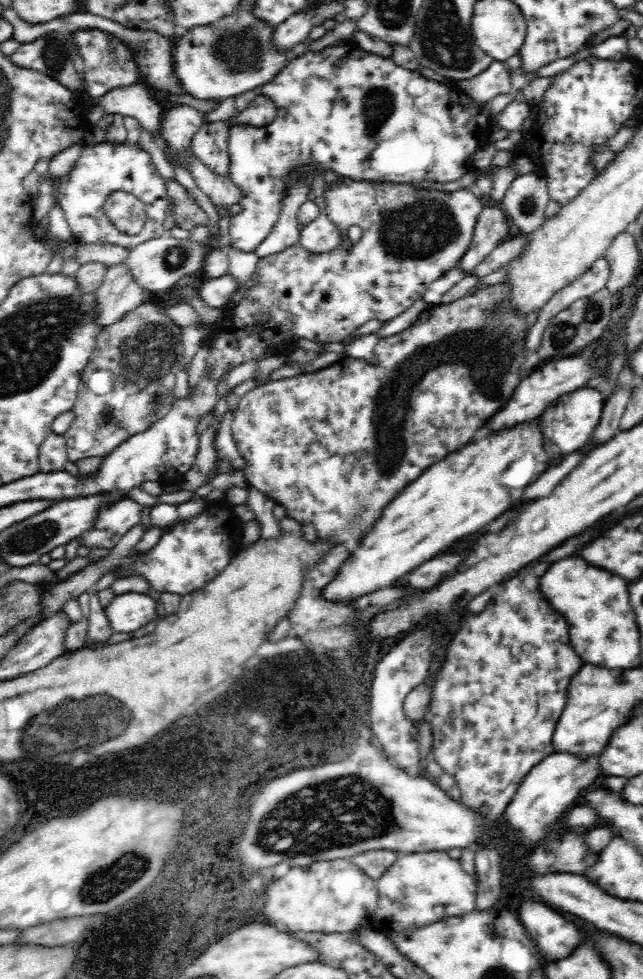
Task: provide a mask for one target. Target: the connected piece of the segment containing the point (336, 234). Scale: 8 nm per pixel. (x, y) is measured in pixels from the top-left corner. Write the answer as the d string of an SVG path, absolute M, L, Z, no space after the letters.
M322 176L322 180L314 180L311 191L316 195L314 203L318 206L320 214L315 221L305 225L304 229L300 231L299 244L316 254L333 251L342 245L344 240L339 228L326 215L322 195L326 184L324 176Z

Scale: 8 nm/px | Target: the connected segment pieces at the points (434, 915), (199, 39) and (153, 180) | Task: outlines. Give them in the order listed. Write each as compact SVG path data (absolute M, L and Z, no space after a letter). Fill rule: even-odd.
M441 850L397 854L394 864L376 881L379 902L373 921L380 924L384 930L394 930L394 933L406 932L441 922L446 918L462 916L462 913L474 910L477 900L477 880L474 875L464 872L459 860L450 858L448 853Z
M242 6L238 14L226 16L218 24L198 25L174 46L174 68L182 90L202 100L222 100L262 84L270 83L286 66L286 55L273 52L271 37L274 24L254 19L252 8ZM248 72L260 72L260 76L248 76Z
M110 142L87 146L76 160L69 176L56 183L55 197L62 207L65 220L74 238L79 243L108 242L118 246L133 246L141 242L167 235L165 220L169 210L167 188L158 173L152 156L138 143ZM123 190L136 196L144 203L147 212L146 222L138 234L119 231L102 211L108 194Z

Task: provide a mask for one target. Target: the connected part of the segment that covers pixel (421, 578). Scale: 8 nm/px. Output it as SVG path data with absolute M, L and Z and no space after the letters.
M458 554L432 558L430 562L424 562L414 572L408 574L408 584L414 588L430 588L430 586L438 584L446 574L450 574L452 568L460 566L460 562L462 562L462 556L458 556Z

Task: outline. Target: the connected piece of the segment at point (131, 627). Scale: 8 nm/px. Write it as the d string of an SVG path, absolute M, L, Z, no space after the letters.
M127 592L116 595L104 608L104 613L113 632L133 633L154 621L157 601L148 592Z

